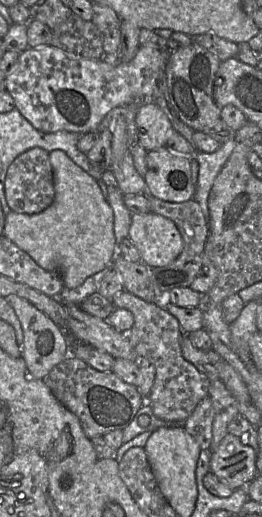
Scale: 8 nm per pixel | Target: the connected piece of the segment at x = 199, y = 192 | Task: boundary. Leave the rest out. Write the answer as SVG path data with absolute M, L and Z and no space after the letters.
M232 136L228 141L222 143L220 148L212 153L206 153L201 151L196 151L195 153L195 159L199 163L199 175L198 175L198 182L196 185L194 200L200 204L202 212L204 216L208 219L208 225L209 225L209 218L210 218L210 212L208 207L208 197L210 190L213 186L214 180L217 177L218 173L222 169L225 162L230 157L231 153L233 152L235 147L235 140L234 136Z

